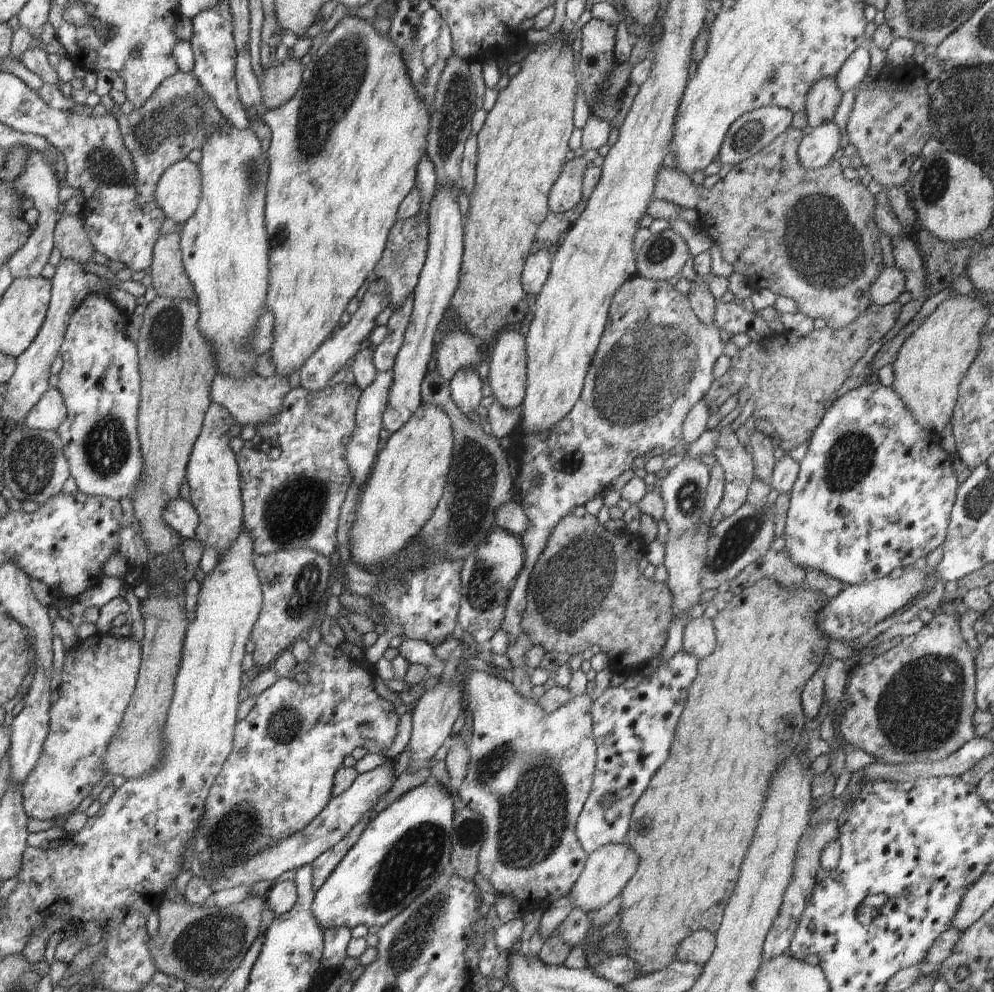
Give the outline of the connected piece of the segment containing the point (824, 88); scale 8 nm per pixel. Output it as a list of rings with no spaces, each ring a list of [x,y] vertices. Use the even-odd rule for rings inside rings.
[[[822,78],[820,82],[810,86],[806,96],[806,118],[814,129],[820,124],[832,122],[841,103],[843,93],[836,86],[833,78]]]

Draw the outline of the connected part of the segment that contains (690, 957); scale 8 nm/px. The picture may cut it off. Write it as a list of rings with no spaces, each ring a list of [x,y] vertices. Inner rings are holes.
[[[696,931],[682,940],[678,946],[676,961],[694,962],[698,966],[706,965],[715,950],[715,934],[710,931]]]

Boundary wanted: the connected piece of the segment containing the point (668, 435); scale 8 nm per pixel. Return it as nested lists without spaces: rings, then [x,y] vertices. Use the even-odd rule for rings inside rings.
[[[632,276],[612,296],[604,333],[588,368],[582,394],[570,414],[560,420],[552,432],[526,436],[517,428],[512,431],[509,454],[513,454],[518,462],[515,480],[520,492],[520,502],[516,504],[528,516],[528,528],[520,537],[524,550],[523,568],[510,592],[500,624],[508,634],[509,644],[514,644],[522,634],[528,580],[554,526],[564,516],[573,513],[574,508],[585,506],[607,490],[620,474],[632,468],[636,458],[643,457],[647,462],[656,456],[668,457],[672,448],[680,449],[684,420],[690,408],[703,399],[714,383],[713,366],[723,355],[724,346],[718,328],[702,324],[691,310],[687,296],[676,291],[669,281]]]

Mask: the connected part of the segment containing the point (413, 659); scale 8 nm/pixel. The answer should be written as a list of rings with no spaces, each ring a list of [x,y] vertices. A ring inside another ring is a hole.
[[[404,639],[398,651],[409,664],[420,664],[426,668],[426,672],[438,679],[442,676],[445,660],[440,660],[435,654],[436,647],[430,646],[428,642],[420,640]]]

